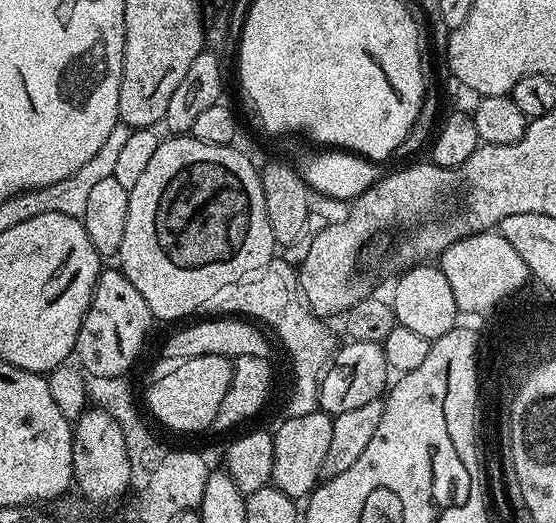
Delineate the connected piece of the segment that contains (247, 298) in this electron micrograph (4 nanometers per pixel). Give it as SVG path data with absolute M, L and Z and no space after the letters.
M273 258L265 266L257 266L257 270L241 274L237 282L221 286L221 290L217 290L217 294L212 294L209 298L206 311L250 318L270 329L273 336L275 331L274 339L283 343L283 348L291 359L291 376L295 379L295 389L288 394L282 415L301 418L301 414L313 414L319 408L319 381L337 351L337 343L335 344L334 334L323 325L326 323L312 314L310 306L304 300L296 265L286 264L279 259Z

